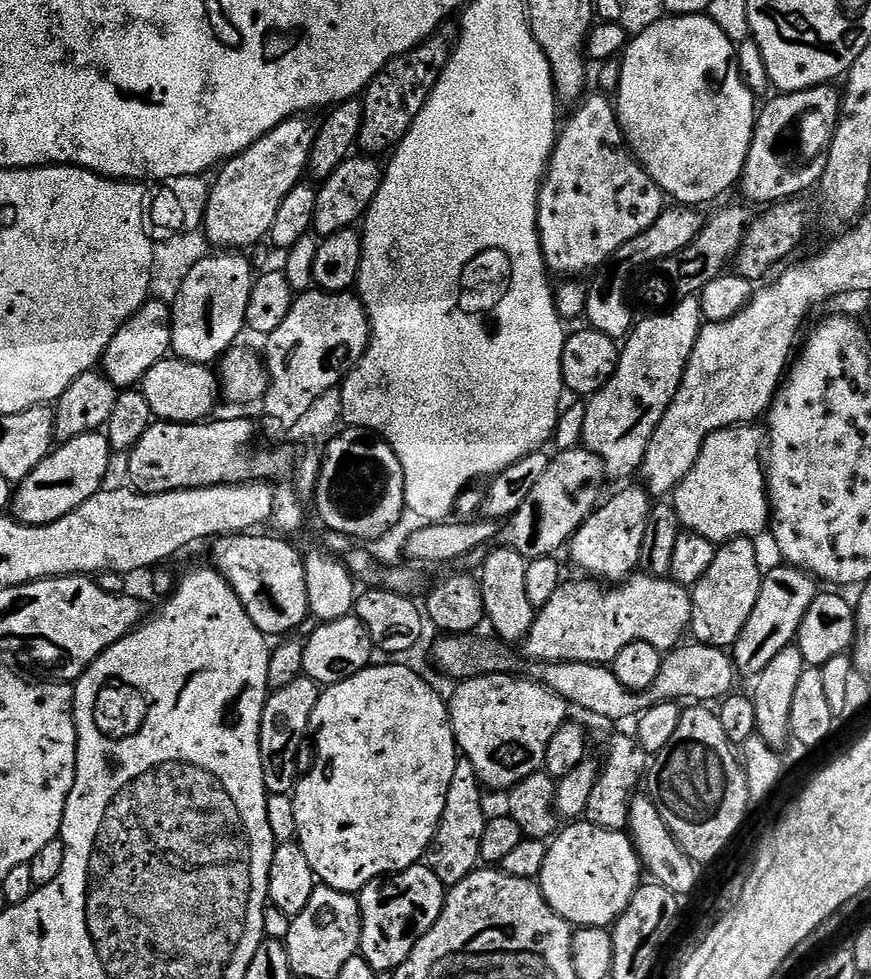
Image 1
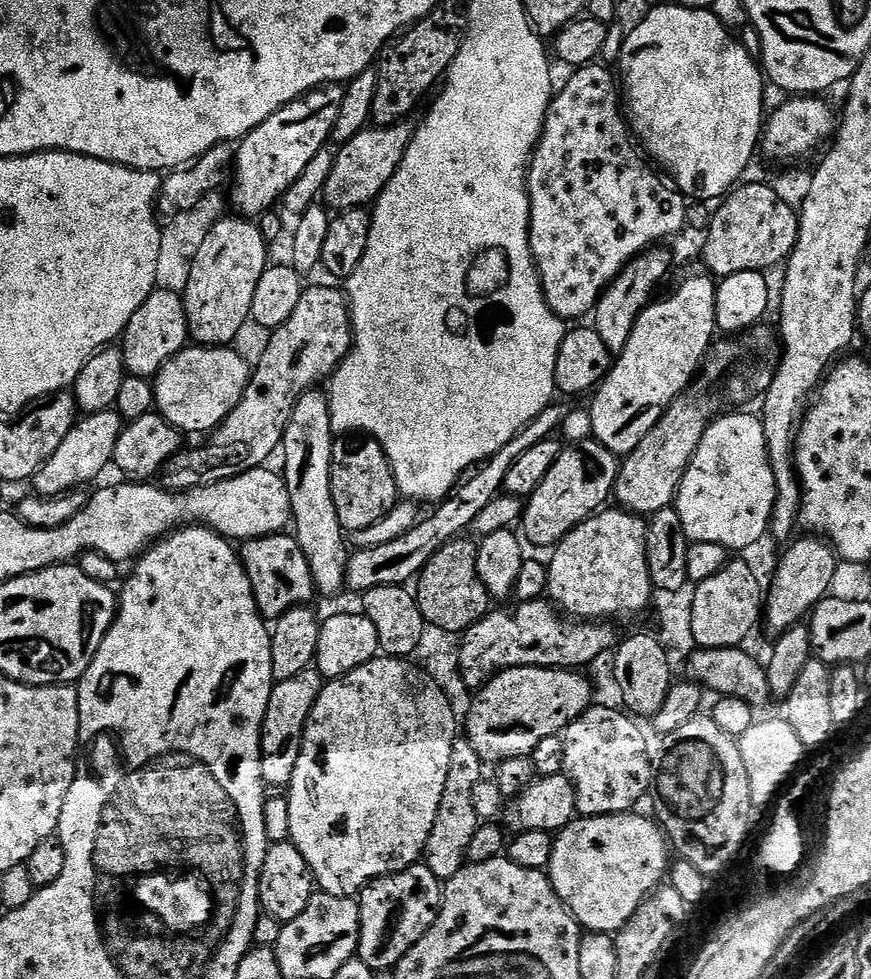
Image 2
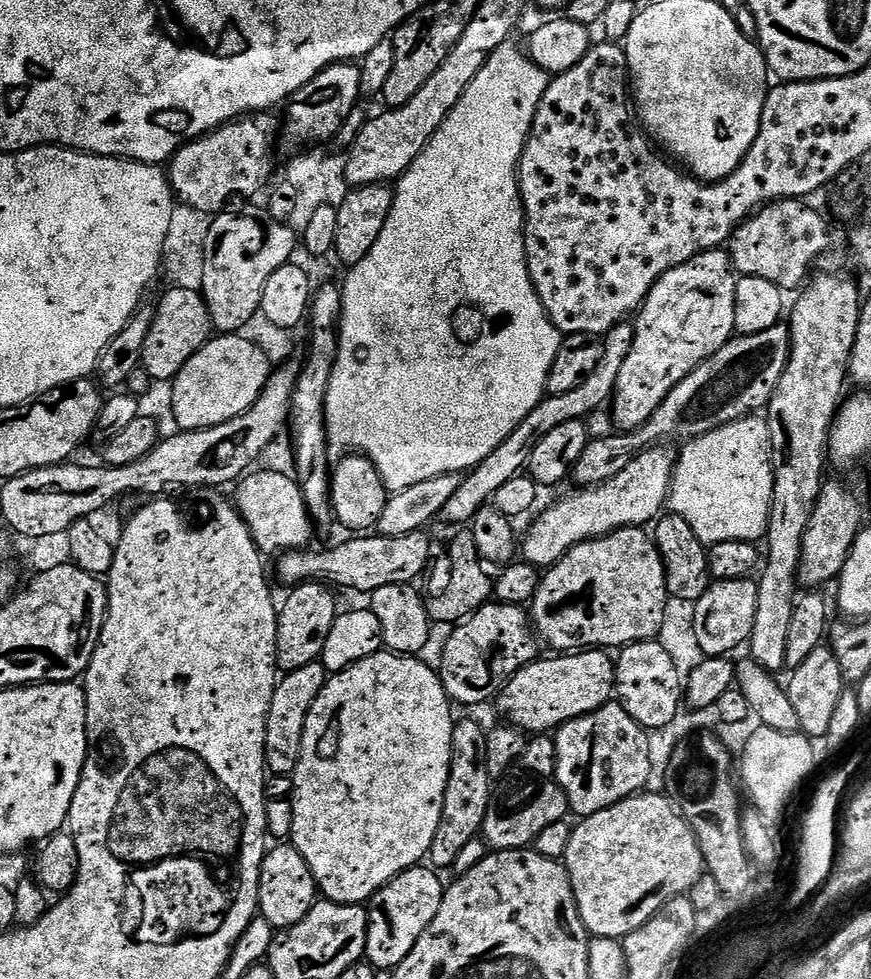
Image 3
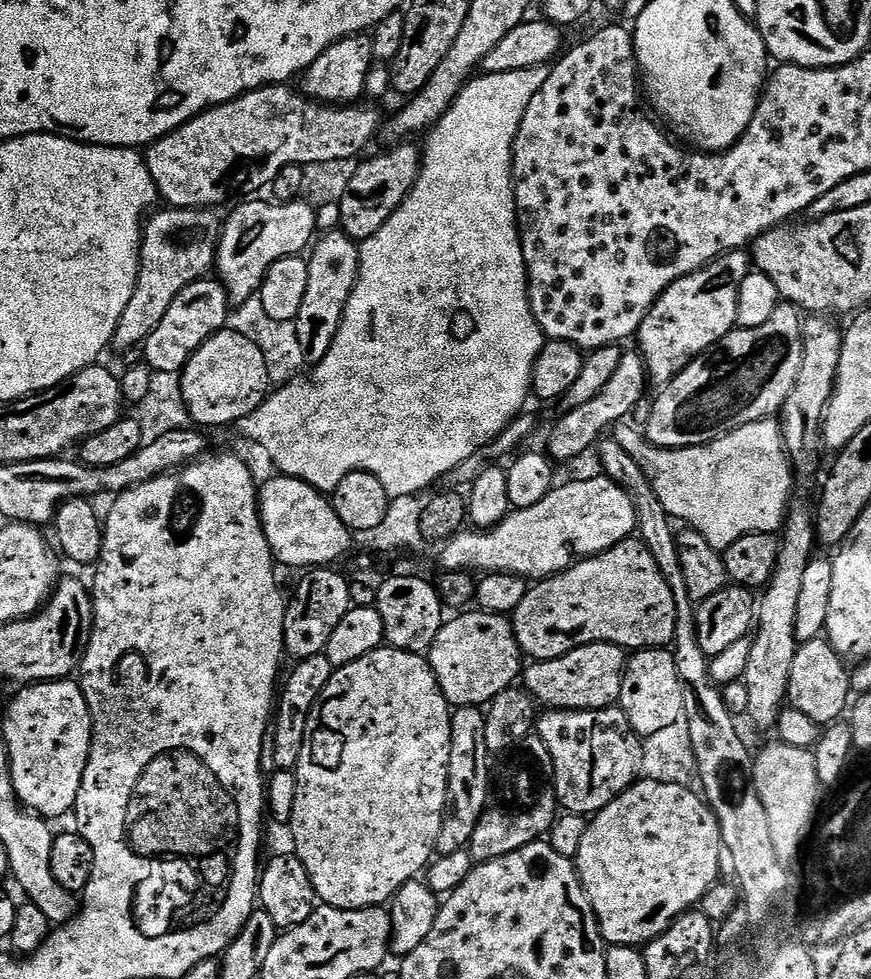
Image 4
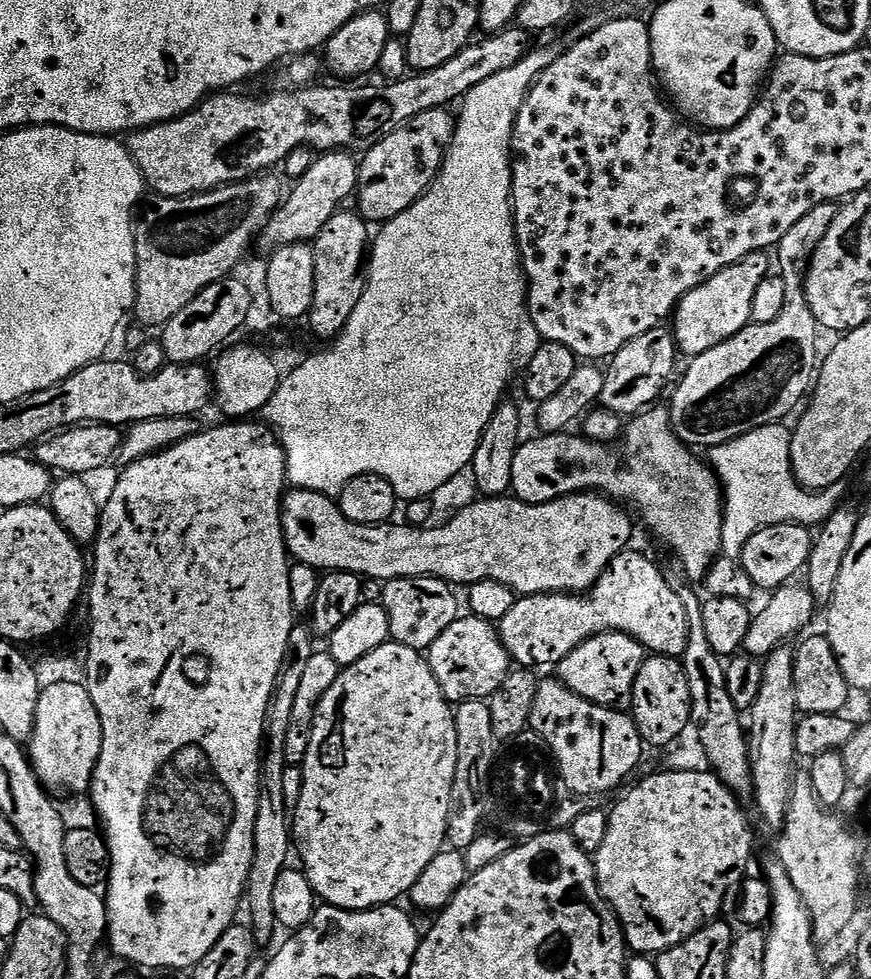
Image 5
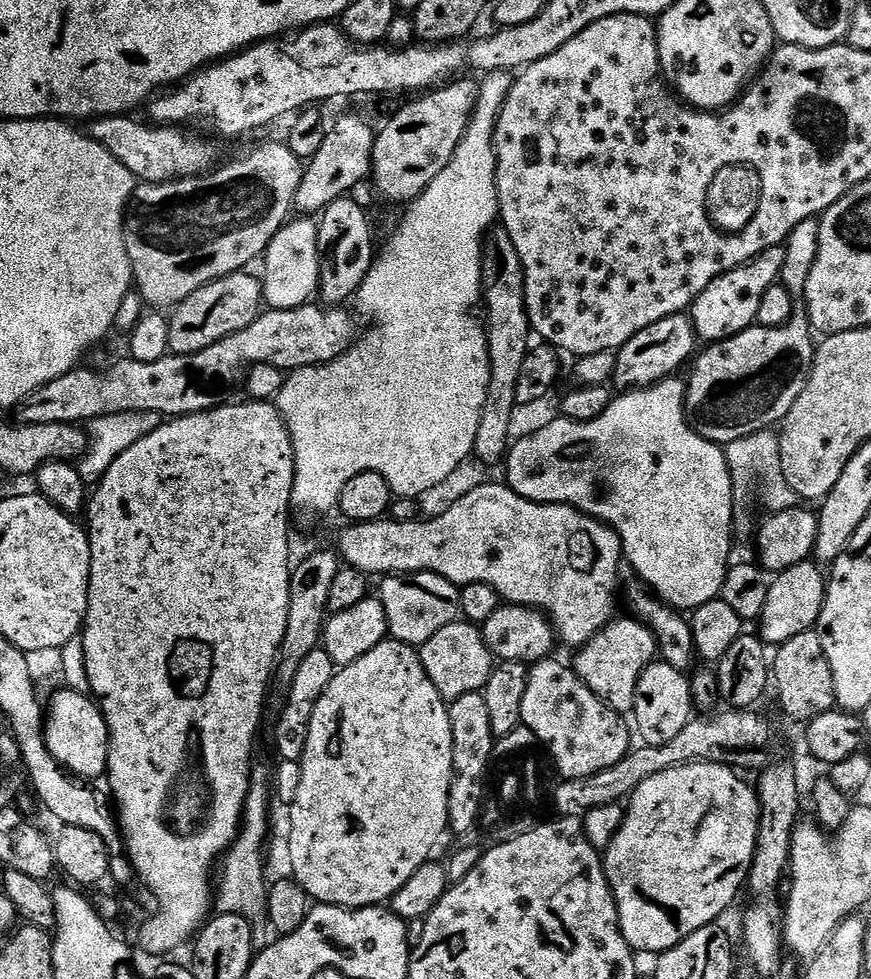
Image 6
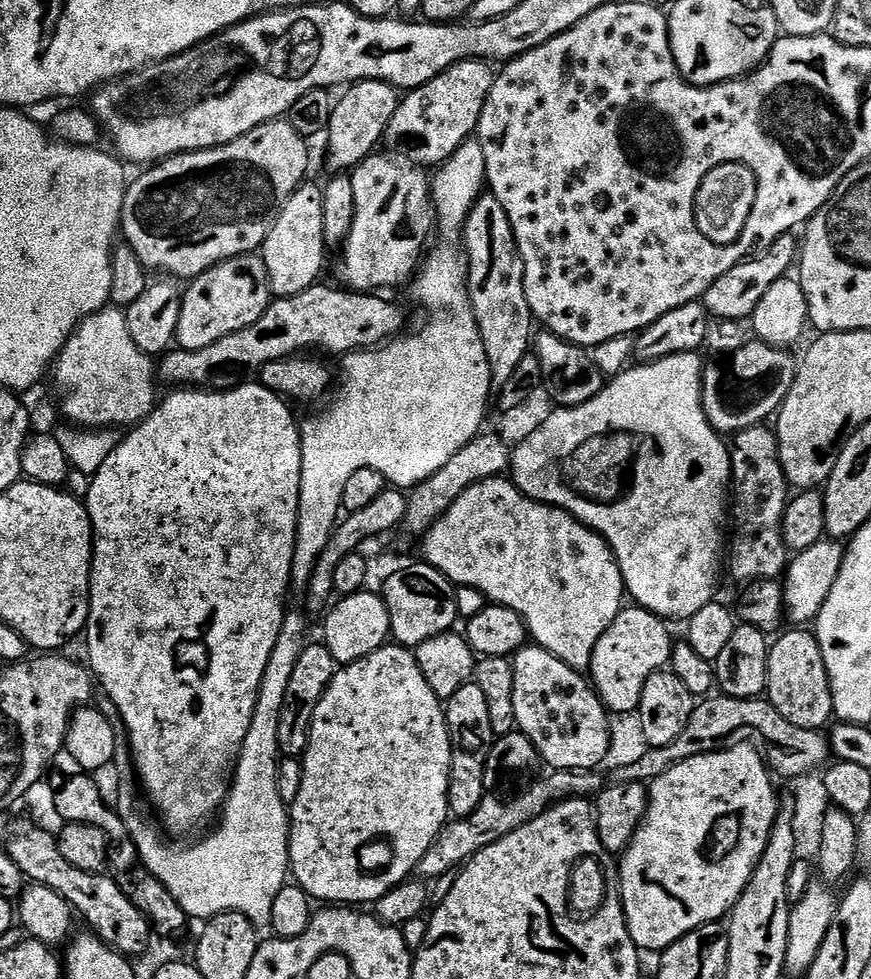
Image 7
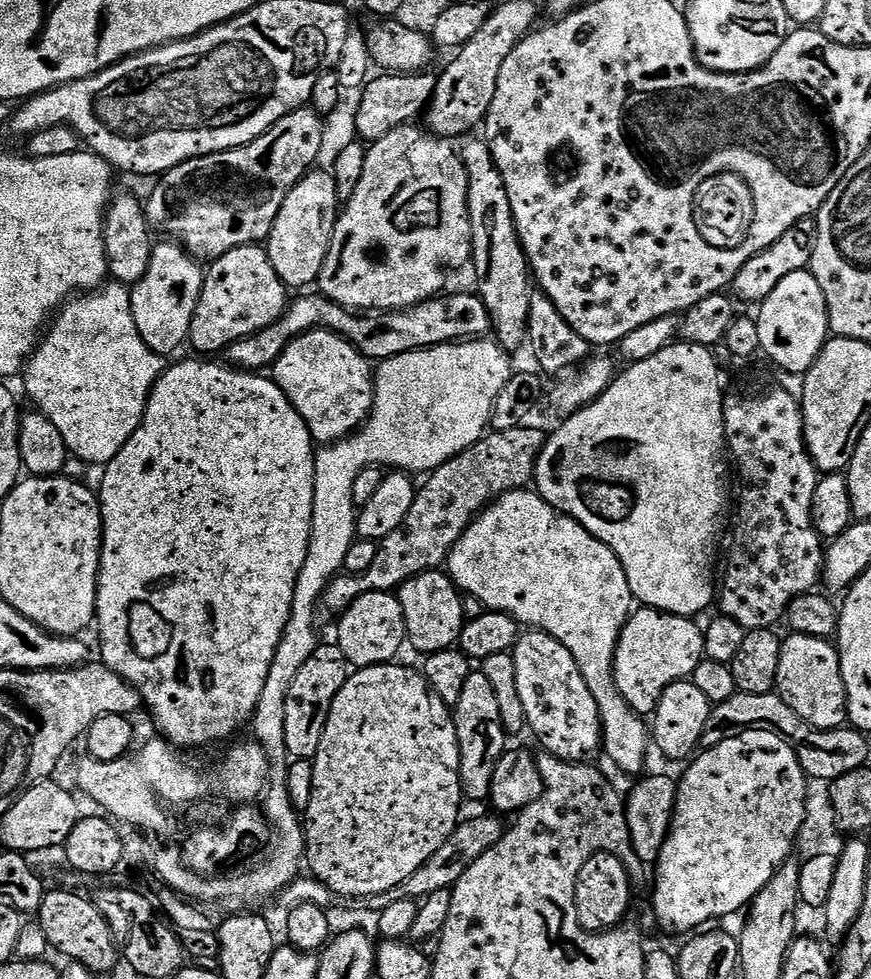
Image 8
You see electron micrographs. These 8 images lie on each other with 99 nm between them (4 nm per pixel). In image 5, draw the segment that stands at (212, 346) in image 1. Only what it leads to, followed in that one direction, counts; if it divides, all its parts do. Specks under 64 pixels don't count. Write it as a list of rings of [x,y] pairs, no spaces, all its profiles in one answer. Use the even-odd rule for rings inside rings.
[[[344,150],[317,155],[310,168],[291,185],[292,193],[283,197],[282,203],[262,228],[262,236],[265,236],[272,246],[311,242],[323,224],[343,205],[340,203],[355,193],[358,164],[348,156],[351,155]]]

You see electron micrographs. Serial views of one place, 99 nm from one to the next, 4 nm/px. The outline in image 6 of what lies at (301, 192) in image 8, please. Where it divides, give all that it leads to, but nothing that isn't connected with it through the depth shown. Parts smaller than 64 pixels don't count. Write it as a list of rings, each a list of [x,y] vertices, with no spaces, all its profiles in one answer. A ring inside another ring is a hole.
[[[312,218],[289,219],[288,223],[283,224],[278,230],[278,234],[274,234],[262,257],[264,304],[269,309],[294,310],[309,303],[320,291],[321,261],[317,221]]]

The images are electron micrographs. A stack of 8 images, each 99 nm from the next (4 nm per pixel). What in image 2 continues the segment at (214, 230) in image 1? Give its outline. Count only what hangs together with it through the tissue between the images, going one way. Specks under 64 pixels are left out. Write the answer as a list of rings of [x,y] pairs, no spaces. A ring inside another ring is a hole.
[[[325,86],[301,96],[292,104],[288,104],[282,110],[275,112],[262,126],[258,126],[250,135],[239,141],[236,149],[236,162],[234,165],[234,176],[236,172],[236,189],[230,196],[231,203],[236,203],[236,208],[241,217],[259,218],[269,210],[277,207],[278,201],[284,197],[298,182],[298,178],[314,162],[318,150],[322,150],[332,140],[332,131],[338,122],[338,116],[342,114],[345,89],[340,86]]]

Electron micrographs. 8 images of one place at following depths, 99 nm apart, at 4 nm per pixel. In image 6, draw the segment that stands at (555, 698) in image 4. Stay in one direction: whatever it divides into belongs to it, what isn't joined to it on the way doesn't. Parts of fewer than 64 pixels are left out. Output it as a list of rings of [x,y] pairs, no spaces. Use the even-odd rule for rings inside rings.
[[[635,618],[613,619],[589,644],[575,653],[576,677],[614,712],[631,713],[642,670],[657,659],[656,635]]]

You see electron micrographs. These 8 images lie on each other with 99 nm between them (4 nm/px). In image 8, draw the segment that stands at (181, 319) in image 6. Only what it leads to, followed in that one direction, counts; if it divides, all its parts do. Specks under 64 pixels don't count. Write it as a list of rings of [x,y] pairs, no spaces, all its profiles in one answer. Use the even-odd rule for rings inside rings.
[[[260,244],[235,248],[207,265],[188,340],[200,351],[197,353],[223,353],[234,341],[269,328],[289,303],[289,289],[274,274],[267,251]]]

